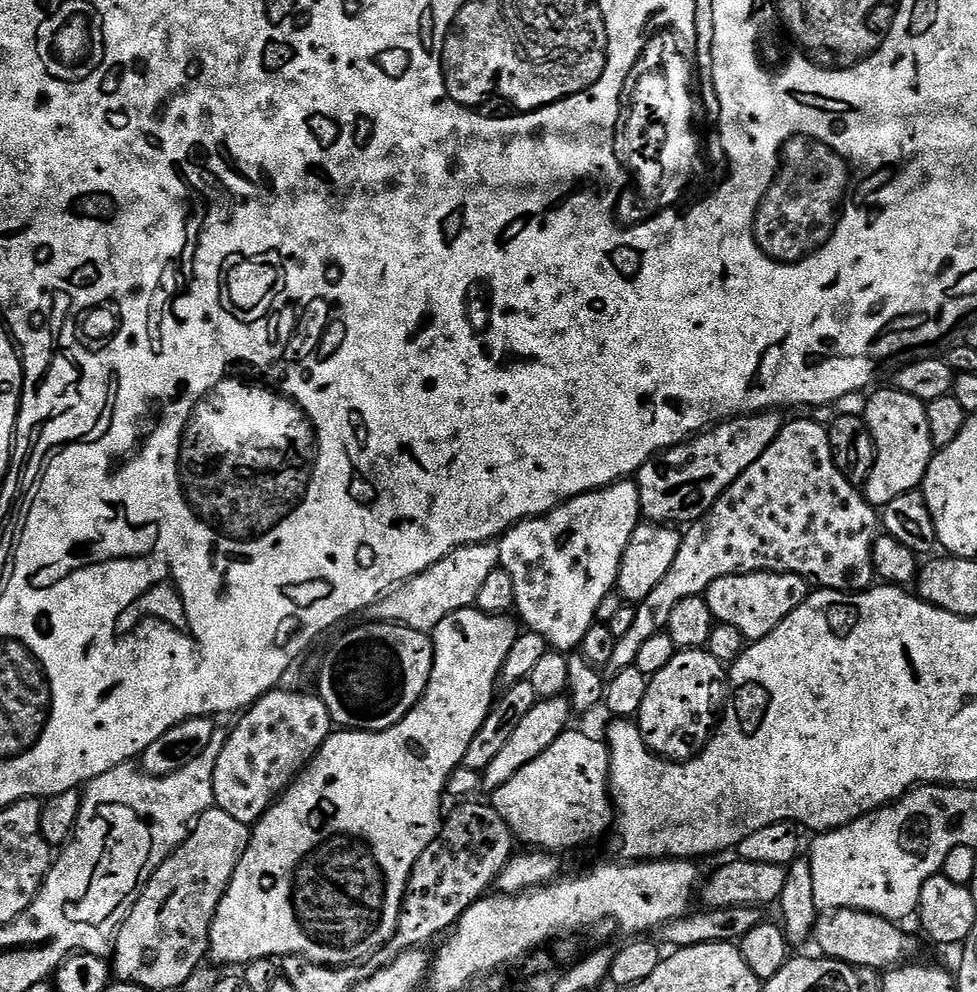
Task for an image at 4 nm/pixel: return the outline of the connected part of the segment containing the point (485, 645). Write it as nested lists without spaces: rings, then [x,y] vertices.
[[[478,607],[463,608],[454,614],[446,614],[442,622],[430,633],[434,646],[434,666],[430,674],[430,682],[426,686],[424,696],[412,707],[393,728],[384,732],[353,732],[351,730],[336,730],[326,738],[323,746],[316,751],[312,763],[288,785],[283,796],[266,810],[266,814],[257,820],[252,828],[252,840],[246,846],[246,854],[242,854],[242,862],[234,870],[234,878],[222,898],[212,923],[212,933],[208,939],[210,956],[217,965],[240,964],[247,966],[255,960],[271,960],[285,956],[304,956],[315,964],[326,964],[329,968],[346,968],[350,964],[367,961],[376,951],[387,949],[398,930],[400,915],[404,909],[404,895],[408,889],[408,879],[418,862],[418,858],[440,835],[442,816],[440,820],[440,799],[449,787],[452,772],[465,763],[466,757],[472,751],[472,743],[478,730],[486,722],[488,711],[492,709],[498,696],[498,687],[502,680],[506,654],[514,647],[514,642],[522,634],[522,628],[511,615],[495,616],[486,614]]]

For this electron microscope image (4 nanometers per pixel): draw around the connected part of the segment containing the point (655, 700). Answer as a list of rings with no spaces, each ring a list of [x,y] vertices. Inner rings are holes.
[[[690,648],[677,651],[674,658],[658,674],[650,677],[646,698],[642,698],[642,706],[638,713],[640,733],[651,752],[666,760],[683,762],[693,760],[696,755],[712,738],[712,733],[718,727],[725,703],[730,695],[730,676],[726,671],[726,665],[718,662],[714,654],[710,654],[704,648]]]

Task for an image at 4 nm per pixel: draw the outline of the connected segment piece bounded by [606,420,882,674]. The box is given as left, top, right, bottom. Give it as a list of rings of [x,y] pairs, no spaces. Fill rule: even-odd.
[[[792,420],[781,427],[778,438],[766,446],[766,454],[750,466],[714,502],[708,513],[683,533],[684,541],[675,556],[666,578],[635,605],[633,621],[625,633],[616,637],[614,654],[607,671],[615,674],[633,667],[638,650],[654,634],[665,631],[670,614],[682,598],[704,596],[708,587],[718,578],[730,578],[755,572],[794,574],[807,580],[817,589],[829,588],[835,592],[862,592],[874,584],[872,548],[882,528],[877,509],[868,503],[863,491],[848,481],[834,466],[828,428],[816,420]]]

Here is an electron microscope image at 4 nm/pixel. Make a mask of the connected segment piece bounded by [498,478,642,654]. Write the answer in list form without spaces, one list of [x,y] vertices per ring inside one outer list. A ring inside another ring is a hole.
[[[625,478],[597,492],[583,492],[545,516],[531,516],[529,520],[522,520],[508,529],[498,540],[500,567],[508,571],[510,578],[514,578],[515,611],[520,612],[523,627],[529,632],[537,632],[549,649],[565,654],[579,649],[586,638],[586,630],[597,623],[596,615],[598,606],[602,606],[602,598],[616,588],[622,554],[641,523],[640,488],[635,479]]]

